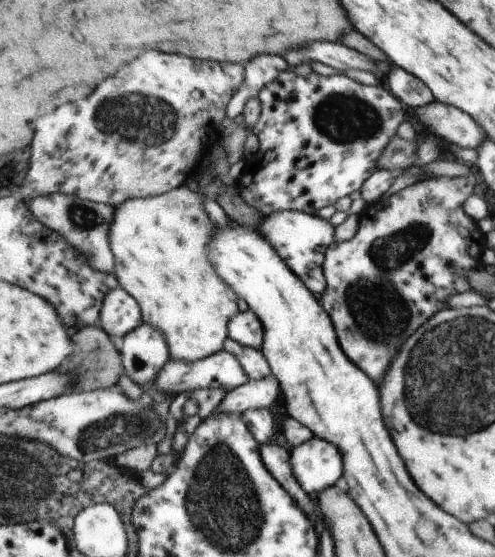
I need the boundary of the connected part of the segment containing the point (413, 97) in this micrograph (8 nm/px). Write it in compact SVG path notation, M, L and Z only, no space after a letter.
M392 65L389 73L381 77L381 80L393 95L413 109L423 108L436 100L436 95L429 89L429 85L425 85L425 81L411 75L406 69Z

